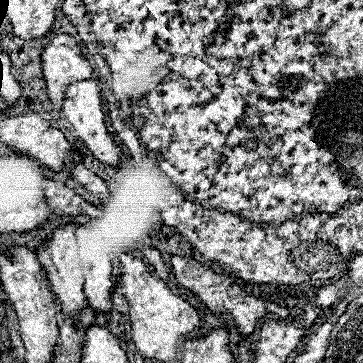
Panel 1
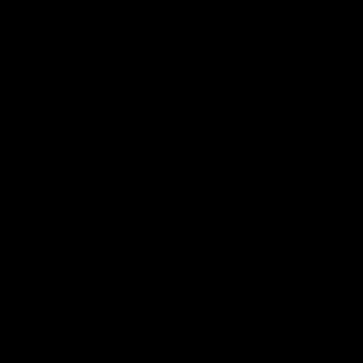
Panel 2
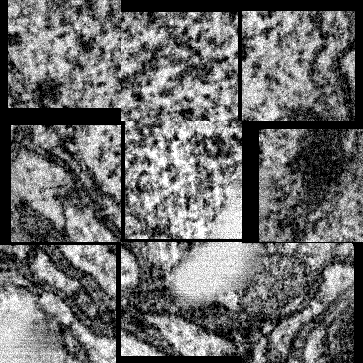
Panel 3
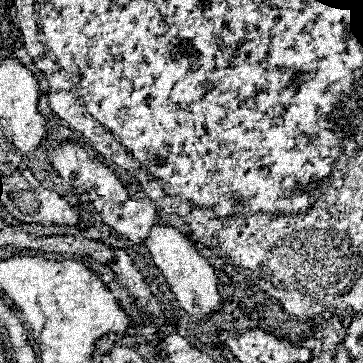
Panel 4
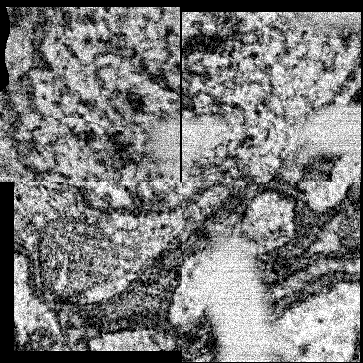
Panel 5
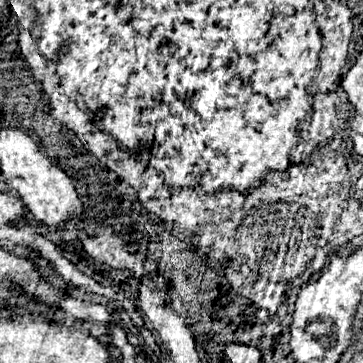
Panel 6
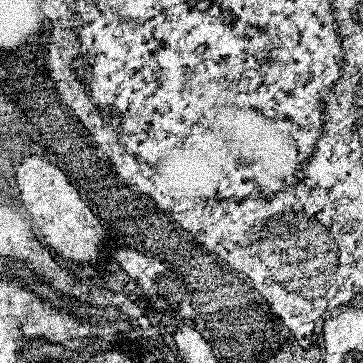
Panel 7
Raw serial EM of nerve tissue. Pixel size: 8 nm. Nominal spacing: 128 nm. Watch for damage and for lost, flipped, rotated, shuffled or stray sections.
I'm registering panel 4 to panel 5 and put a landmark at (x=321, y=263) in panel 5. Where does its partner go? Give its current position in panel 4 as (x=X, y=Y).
(x=79, y=254)

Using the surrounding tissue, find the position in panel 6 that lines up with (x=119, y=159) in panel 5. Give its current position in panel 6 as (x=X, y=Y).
(x=216, y=132)

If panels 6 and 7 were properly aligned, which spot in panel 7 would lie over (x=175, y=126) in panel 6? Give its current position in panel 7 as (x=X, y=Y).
(x=196, y=144)

